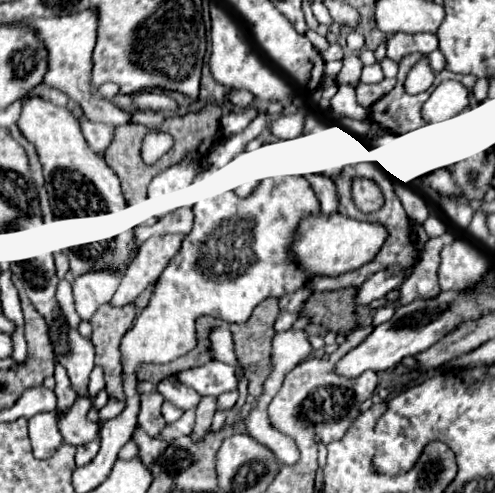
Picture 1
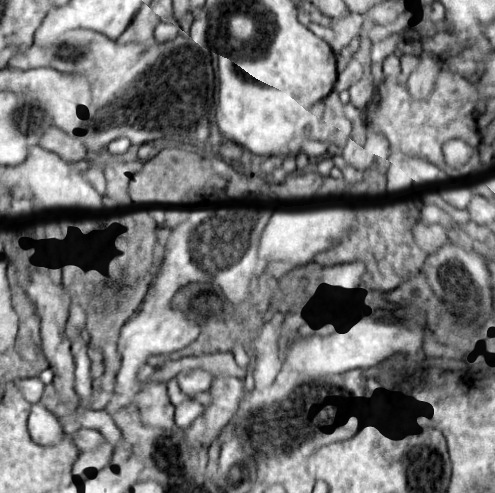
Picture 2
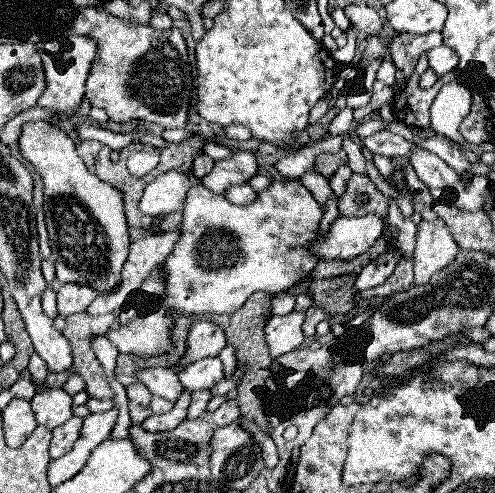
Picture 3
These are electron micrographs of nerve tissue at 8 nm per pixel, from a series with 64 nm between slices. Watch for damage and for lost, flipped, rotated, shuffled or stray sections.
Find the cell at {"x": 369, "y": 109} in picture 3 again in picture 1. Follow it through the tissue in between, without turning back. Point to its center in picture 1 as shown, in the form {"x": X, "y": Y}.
{"x": 367, "y": 95}

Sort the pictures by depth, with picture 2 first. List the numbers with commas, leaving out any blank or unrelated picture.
2, 1, 3

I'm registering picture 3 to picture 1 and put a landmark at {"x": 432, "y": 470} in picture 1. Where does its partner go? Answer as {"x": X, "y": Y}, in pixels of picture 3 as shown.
{"x": 428, "y": 475}

